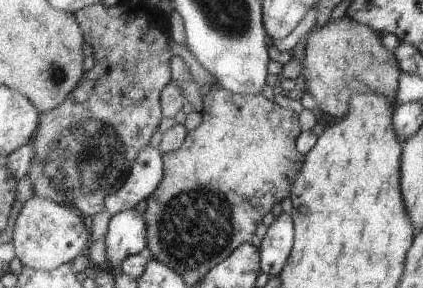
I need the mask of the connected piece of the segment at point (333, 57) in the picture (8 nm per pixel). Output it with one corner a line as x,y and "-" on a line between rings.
349,16
332,20
308,34
303,56
303,79
322,112
346,118
352,93
376,92
394,103
400,90
401,68
397,56
382,44
382,35

